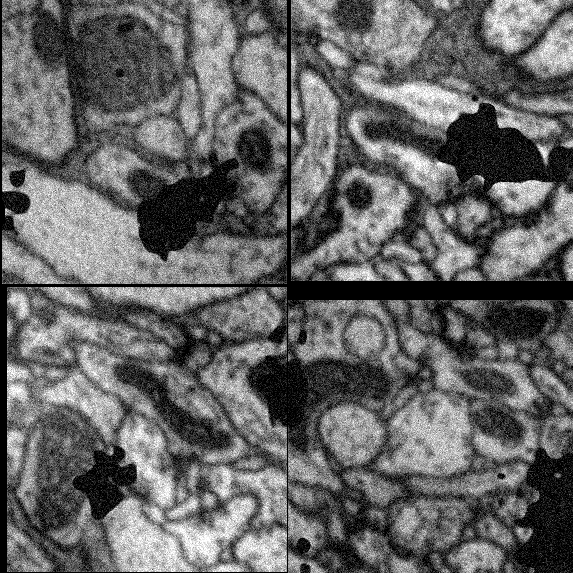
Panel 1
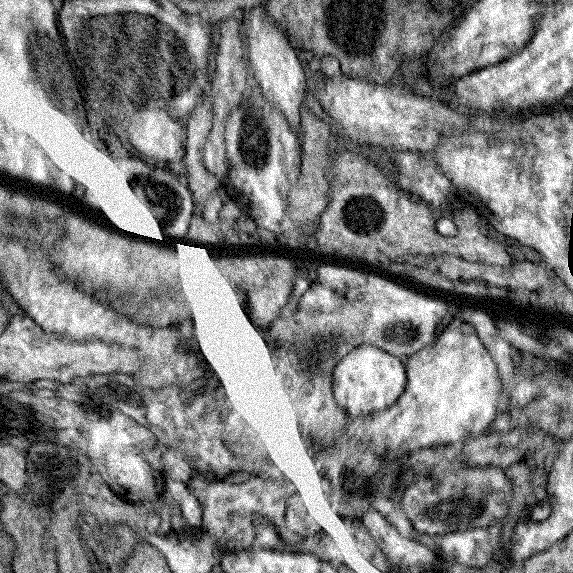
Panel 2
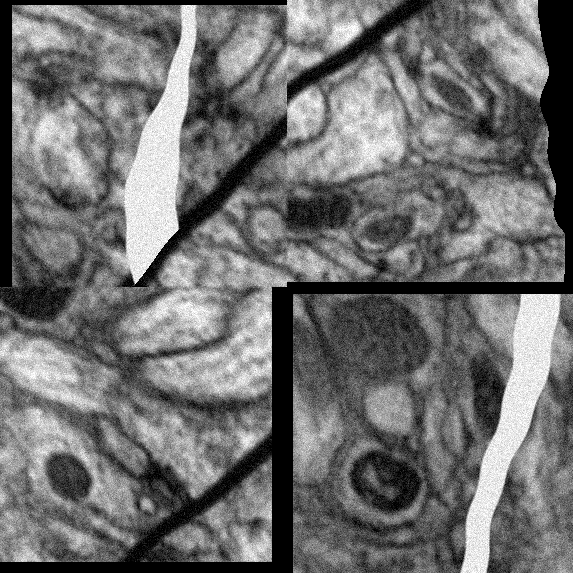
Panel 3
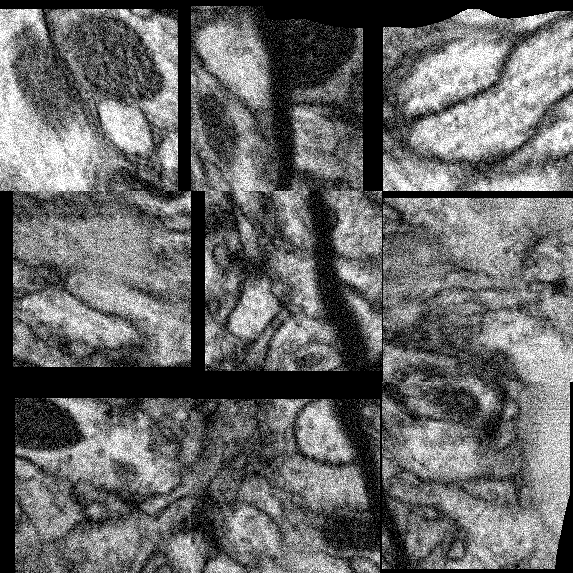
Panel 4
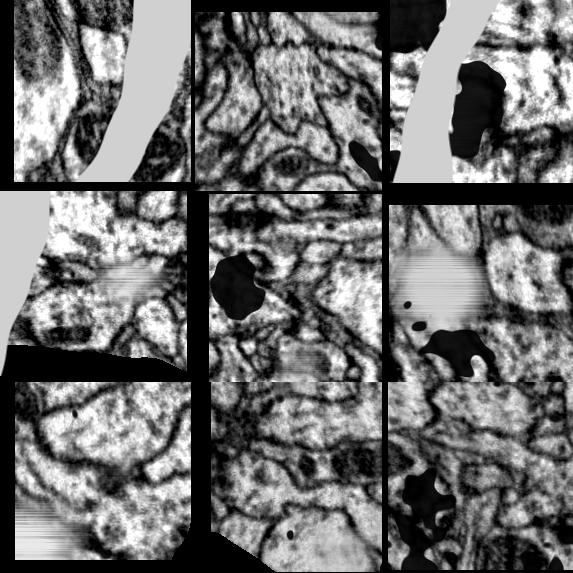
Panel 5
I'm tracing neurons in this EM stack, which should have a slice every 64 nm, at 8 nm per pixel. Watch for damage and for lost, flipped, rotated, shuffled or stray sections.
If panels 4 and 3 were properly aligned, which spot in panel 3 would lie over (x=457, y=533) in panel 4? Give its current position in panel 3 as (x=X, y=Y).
(x=464, y=208)

